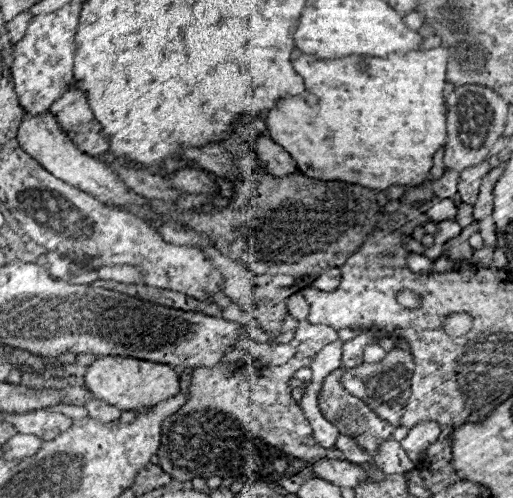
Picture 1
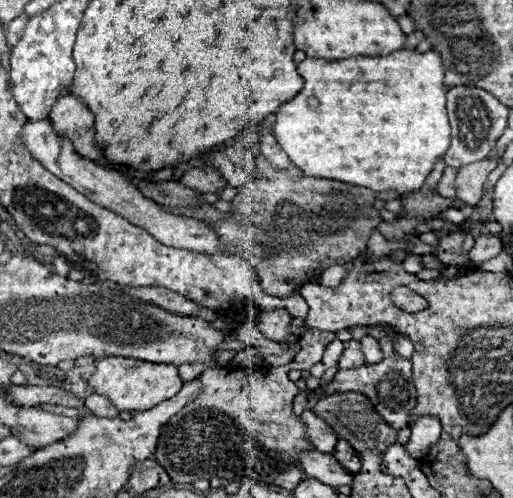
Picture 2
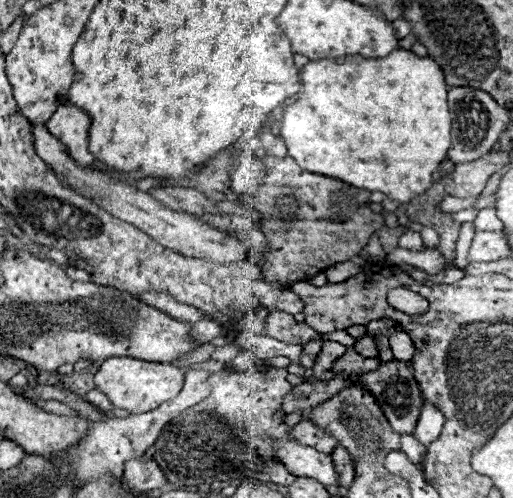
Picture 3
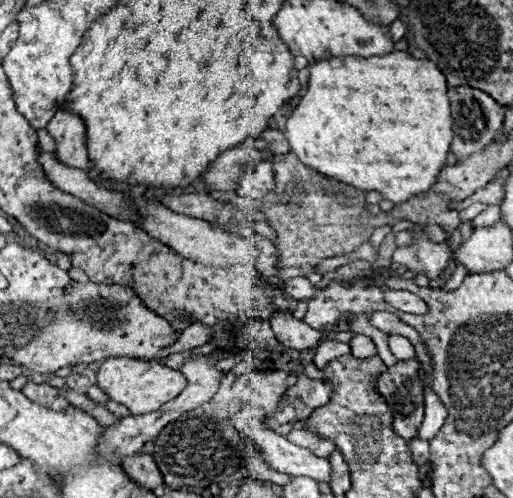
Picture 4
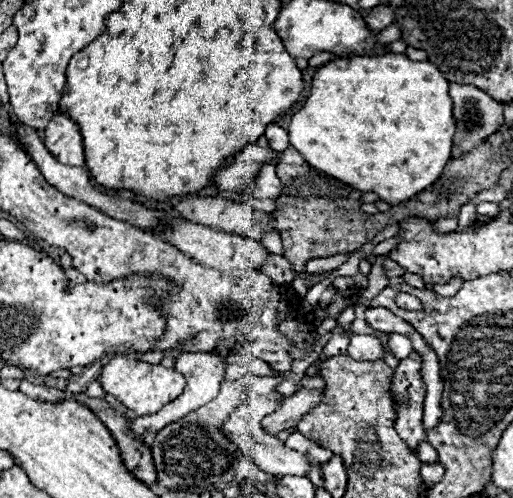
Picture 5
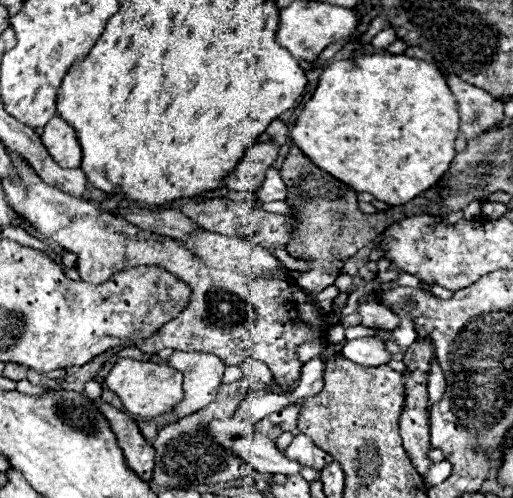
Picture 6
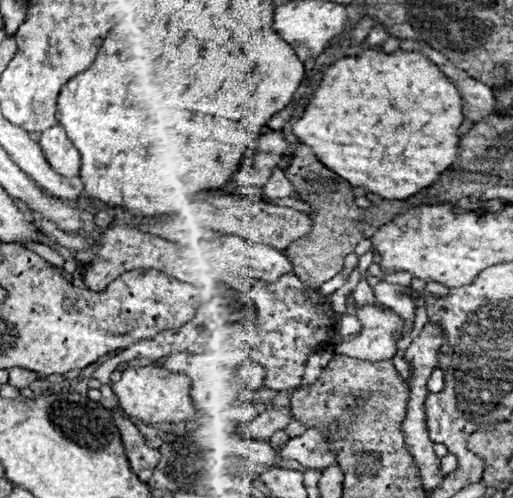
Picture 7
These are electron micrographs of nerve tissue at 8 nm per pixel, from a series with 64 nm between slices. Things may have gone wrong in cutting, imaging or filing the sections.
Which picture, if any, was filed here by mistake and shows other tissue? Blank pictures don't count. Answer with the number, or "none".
none

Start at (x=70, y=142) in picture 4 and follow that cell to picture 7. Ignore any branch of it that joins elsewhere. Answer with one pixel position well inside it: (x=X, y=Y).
(x=64, y=159)

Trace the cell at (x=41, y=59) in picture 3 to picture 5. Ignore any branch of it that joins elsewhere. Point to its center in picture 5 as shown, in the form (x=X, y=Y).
(x=62, y=21)

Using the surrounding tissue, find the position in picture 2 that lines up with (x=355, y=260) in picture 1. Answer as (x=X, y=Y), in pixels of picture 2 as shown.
(x=355, y=260)

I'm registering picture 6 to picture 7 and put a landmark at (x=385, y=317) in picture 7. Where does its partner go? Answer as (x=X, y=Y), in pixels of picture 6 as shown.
(x=386, y=323)

